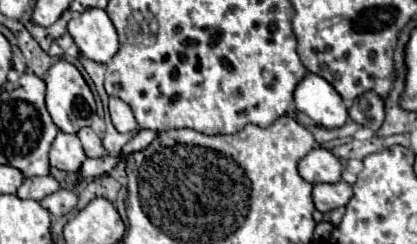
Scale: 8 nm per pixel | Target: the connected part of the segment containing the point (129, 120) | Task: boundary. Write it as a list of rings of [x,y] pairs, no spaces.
[[[109,97],[109,113],[111,113],[111,121],[113,121],[113,127],[123,131],[123,129],[137,129],[137,121],[131,113],[131,107],[119,99],[119,97]]]

